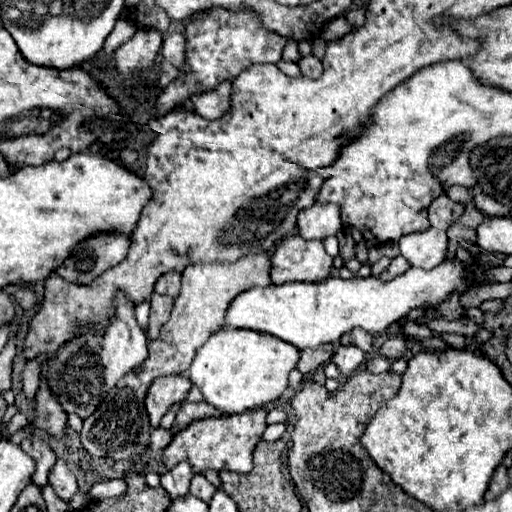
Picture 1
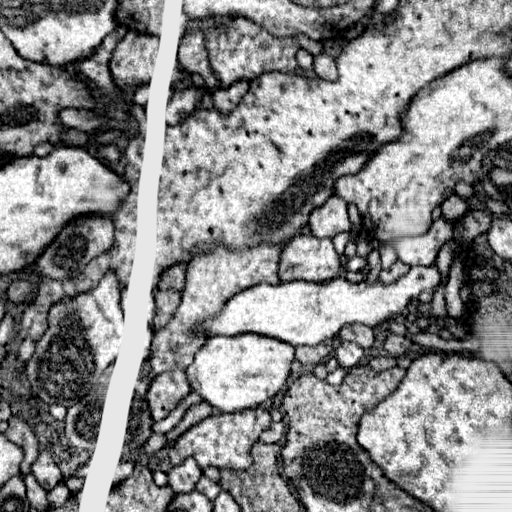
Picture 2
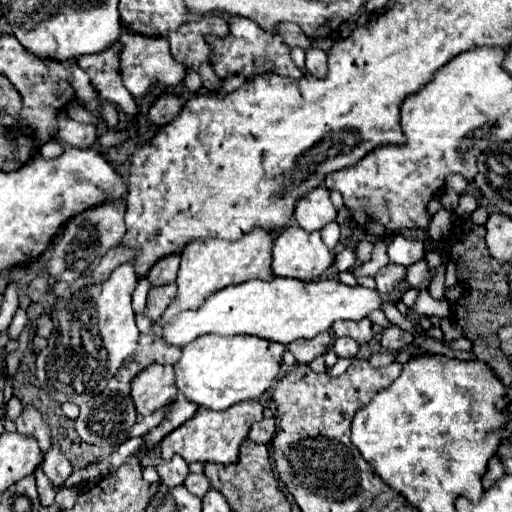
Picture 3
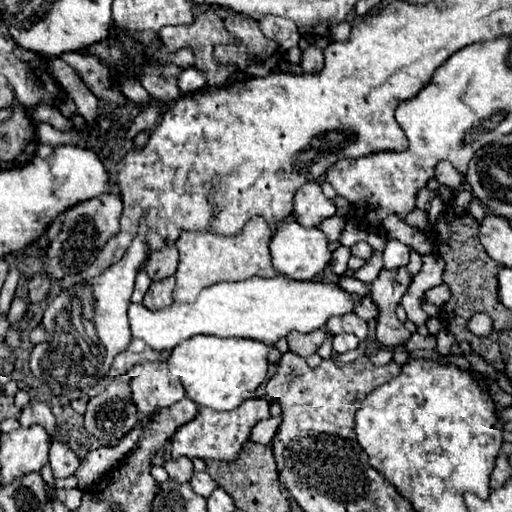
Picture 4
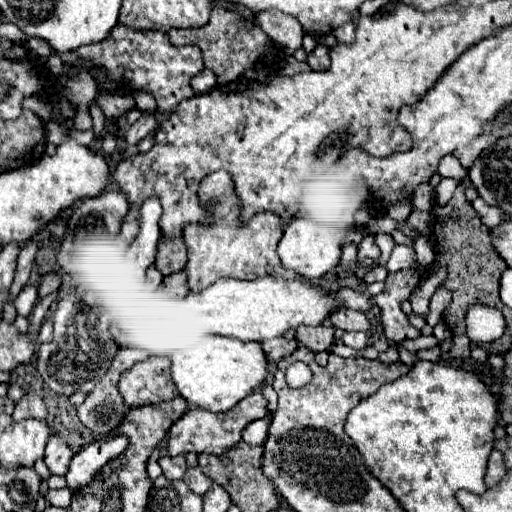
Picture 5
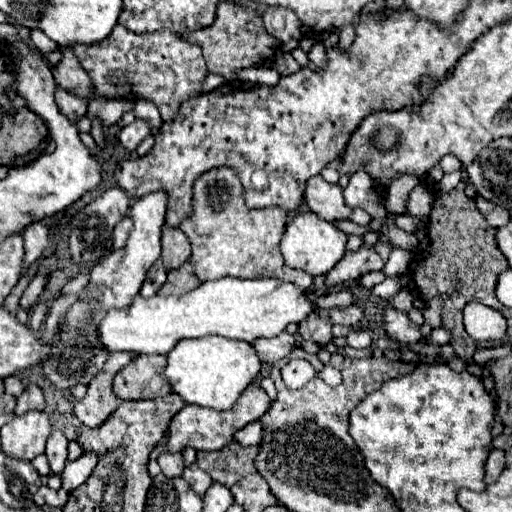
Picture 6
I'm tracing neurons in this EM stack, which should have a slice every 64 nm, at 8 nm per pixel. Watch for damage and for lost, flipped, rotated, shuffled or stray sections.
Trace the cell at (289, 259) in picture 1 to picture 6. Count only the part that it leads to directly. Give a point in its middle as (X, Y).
(309, 243)

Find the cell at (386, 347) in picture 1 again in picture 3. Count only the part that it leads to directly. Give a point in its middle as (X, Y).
(395, 338)

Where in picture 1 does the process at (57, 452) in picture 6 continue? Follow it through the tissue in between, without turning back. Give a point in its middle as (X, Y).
(62, 478)

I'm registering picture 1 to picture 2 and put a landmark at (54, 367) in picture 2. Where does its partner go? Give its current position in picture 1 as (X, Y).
(70, 371)

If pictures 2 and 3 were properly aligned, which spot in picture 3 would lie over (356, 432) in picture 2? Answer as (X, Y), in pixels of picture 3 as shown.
(350, 431)

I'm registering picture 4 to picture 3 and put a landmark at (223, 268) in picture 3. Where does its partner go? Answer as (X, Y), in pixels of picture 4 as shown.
(217, 268)

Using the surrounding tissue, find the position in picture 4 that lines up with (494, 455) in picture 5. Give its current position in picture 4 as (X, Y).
(500, 455)

